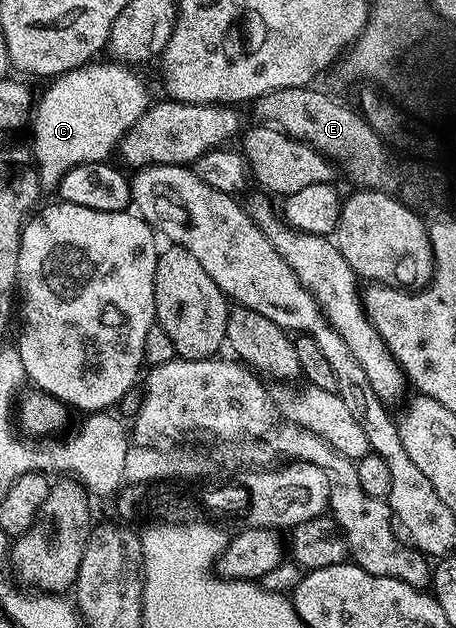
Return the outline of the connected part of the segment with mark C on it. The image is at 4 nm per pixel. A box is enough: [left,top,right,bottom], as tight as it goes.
[31,61,151,189]

